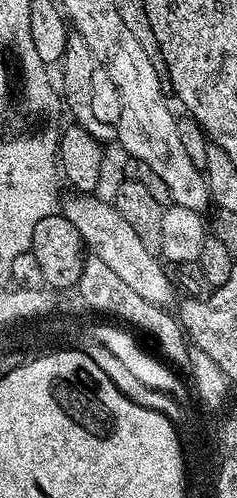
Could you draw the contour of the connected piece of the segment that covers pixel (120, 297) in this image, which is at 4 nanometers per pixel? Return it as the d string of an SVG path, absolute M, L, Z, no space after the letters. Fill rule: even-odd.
M91 254L84 259L79 281L83 284L83 295L87 297L92 313L104 312L107 315L104 317L107 318L116 316L114 318L116 321L122 322L132 329L140 328L141 331L148 332L159 343L160 350L164 352L162 355L172 365L178 366L177 364L186 365L188 363L189 340L178 319L172 313L170 316L164 305L145 302L145 298L141 298L141 294L135 293L114 270L109 270L109 266L105 266L105 262L101 262L99 256Z

